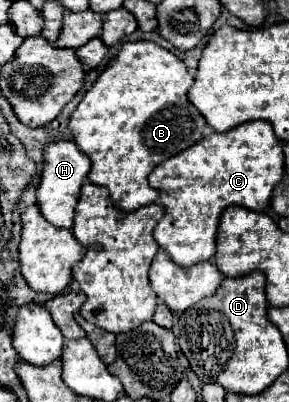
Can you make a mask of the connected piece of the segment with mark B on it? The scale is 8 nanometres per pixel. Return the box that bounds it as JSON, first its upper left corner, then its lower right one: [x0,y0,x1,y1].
[70,40,208,212]

